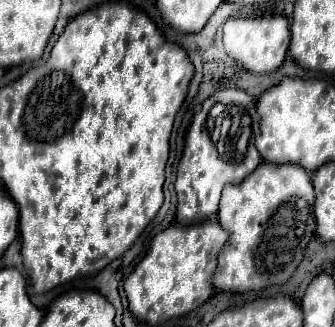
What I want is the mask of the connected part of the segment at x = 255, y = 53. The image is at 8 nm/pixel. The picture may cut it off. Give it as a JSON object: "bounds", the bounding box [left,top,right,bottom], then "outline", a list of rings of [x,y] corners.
{"bounds":[223,17,289,73],"outline":[[[255,17],[255,19],[229,19],[223,27],[223,45],[225,51],[237,61],[241,63],[245,69],[253,71],[253,73],[271,73],[275,71],[283,59],[285,59],[285,51],[289,47],[289,21],[285,17]]]}

